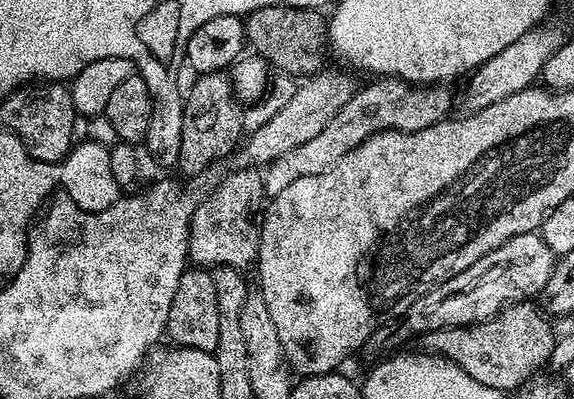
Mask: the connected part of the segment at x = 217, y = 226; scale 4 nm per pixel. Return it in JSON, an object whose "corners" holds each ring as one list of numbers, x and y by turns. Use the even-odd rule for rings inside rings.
{"corners":[[244,167,231,173,206,200,204,197,191,218,189,260,198,268,212,270,217,267,233,267,245,270,248,264,250,267,257,259,261,237,257,219,262,215,267,200,265,182,256,167]]}

